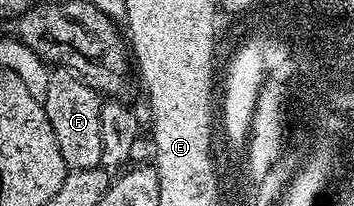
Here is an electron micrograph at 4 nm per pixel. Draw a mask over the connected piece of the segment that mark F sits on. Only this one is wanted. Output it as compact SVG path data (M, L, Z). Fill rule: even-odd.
M55 69L47 79L47 92L41 95L41 102L45 113L49 117L49 125L53 125L53 137L57 137L57 149L61 149L61 157L67 162L68 168L85 170L98 167L102 161L101 135L101 95L94 87L87 84L87 80L70 69Z

